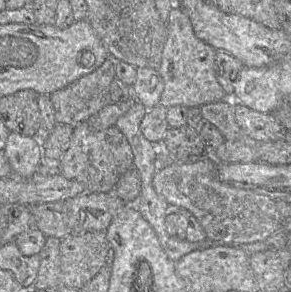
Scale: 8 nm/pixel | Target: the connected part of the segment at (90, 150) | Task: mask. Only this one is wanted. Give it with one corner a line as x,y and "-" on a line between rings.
82,122
73,128
66,151
54,165
57,172
83,184
88,192
112,193
119,178
133,167
133,153
127,138
116,126
94,130
88,122

